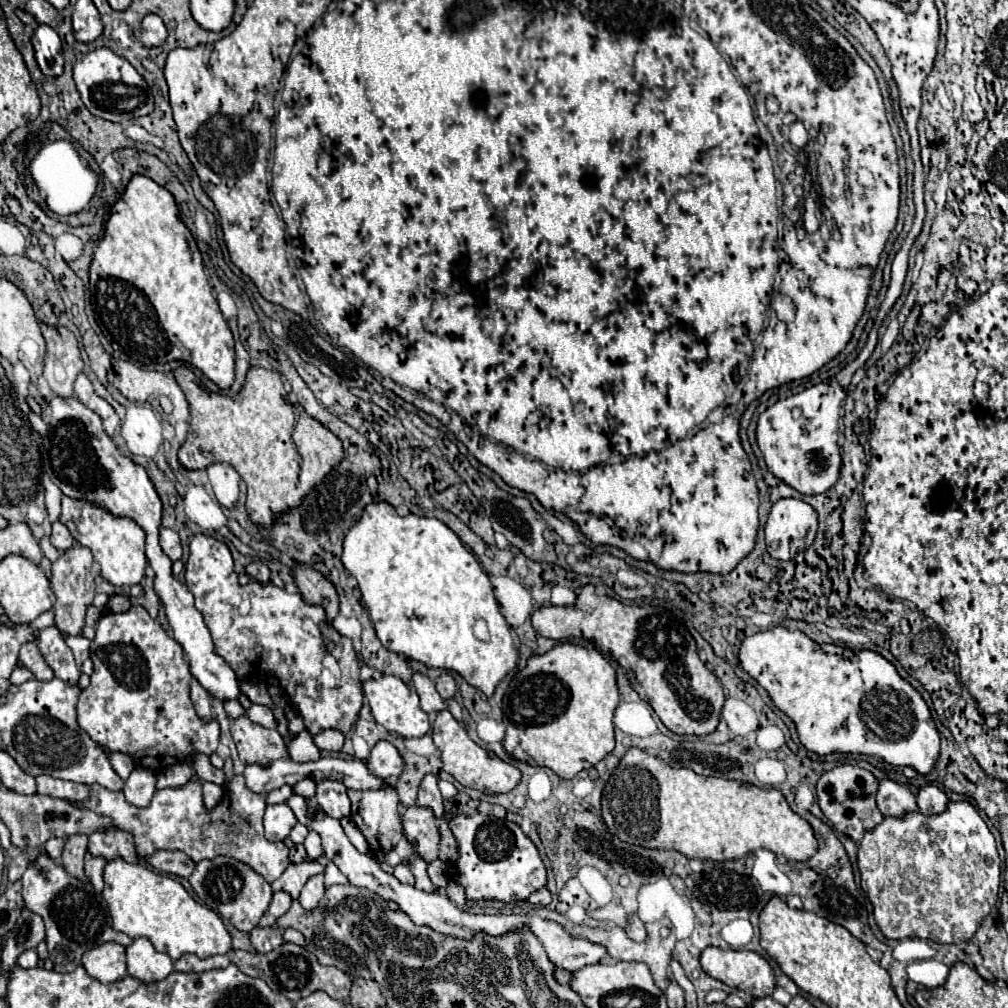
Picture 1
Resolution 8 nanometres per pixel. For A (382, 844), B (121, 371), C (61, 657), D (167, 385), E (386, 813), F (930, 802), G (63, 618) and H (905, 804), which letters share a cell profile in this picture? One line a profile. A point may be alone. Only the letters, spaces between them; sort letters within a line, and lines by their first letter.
A E
B D
C
F
G
H

